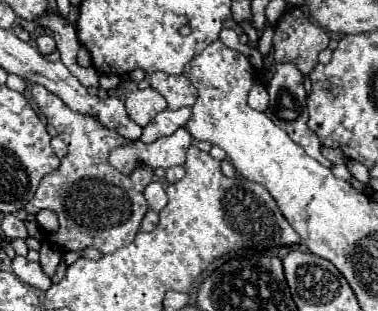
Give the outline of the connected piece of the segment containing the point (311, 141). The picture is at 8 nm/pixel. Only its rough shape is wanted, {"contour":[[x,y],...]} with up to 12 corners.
{"contour":[[277,64],[265,114],[325,164],[307,128],[303,74]]}

